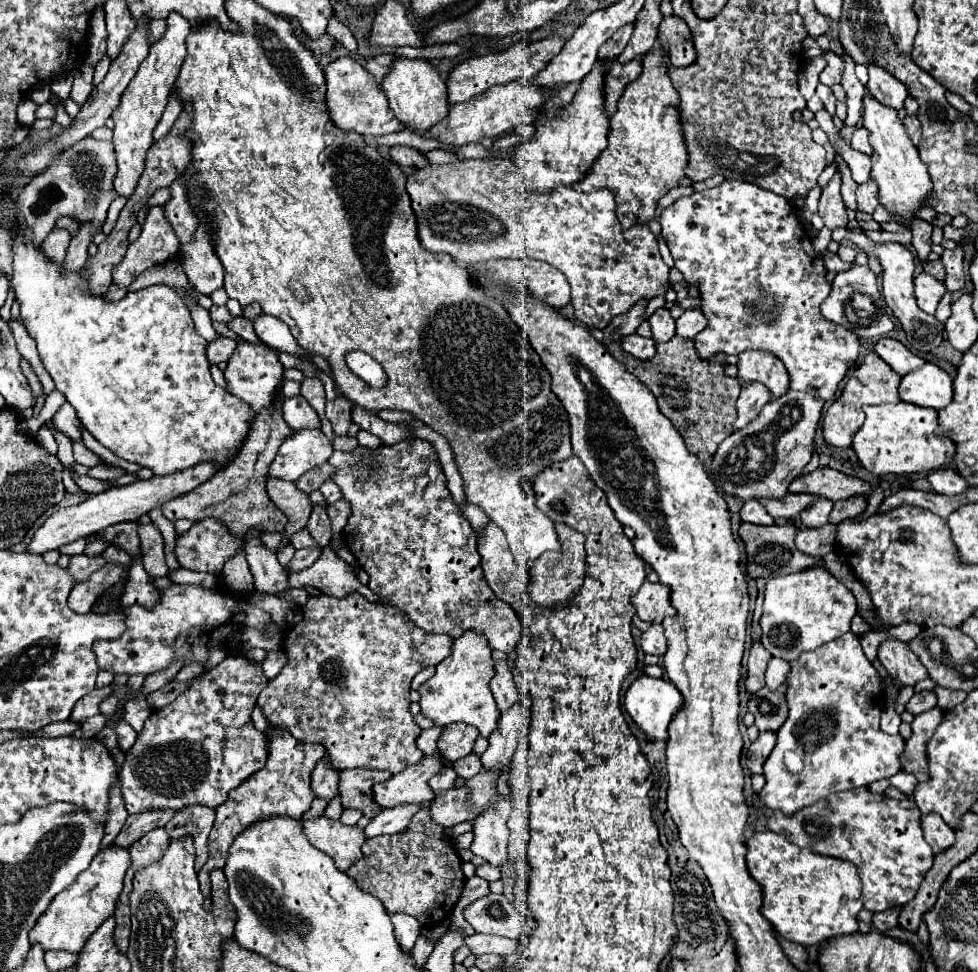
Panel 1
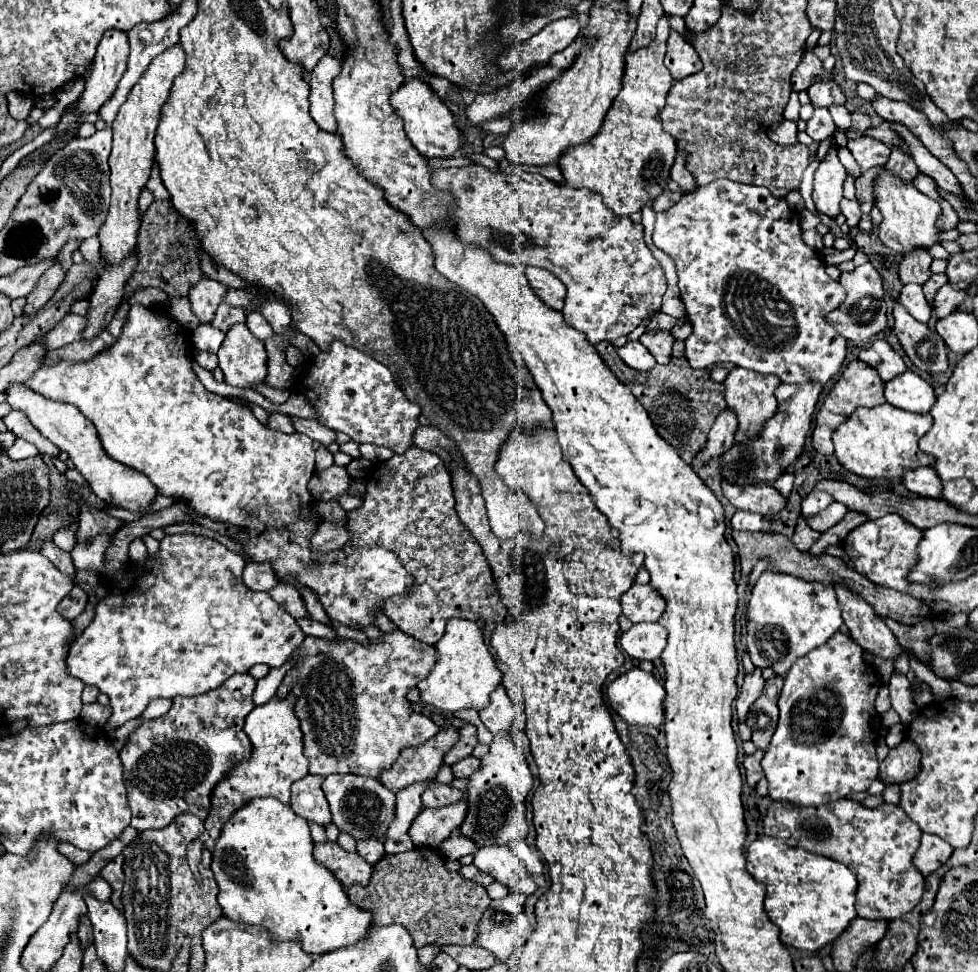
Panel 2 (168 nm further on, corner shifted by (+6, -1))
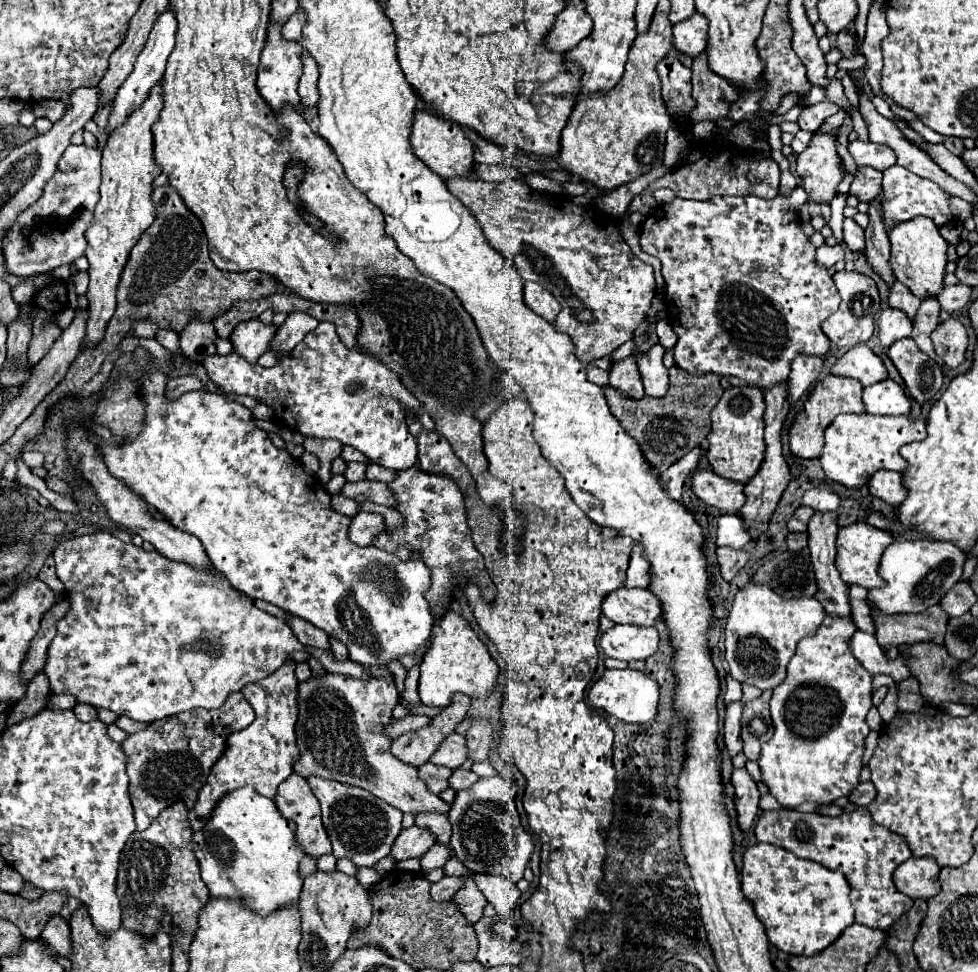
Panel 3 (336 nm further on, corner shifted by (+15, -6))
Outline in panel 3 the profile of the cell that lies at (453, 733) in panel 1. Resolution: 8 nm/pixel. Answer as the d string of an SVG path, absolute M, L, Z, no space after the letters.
M452 733L448 735L442 745L436 749L436 753L430 757L430 763L436 763L436 765L444 765L444 767L450 767L450 769L456 769L460 767L468 757L468 747L466 747L466 737L464 735L458 735L458 733Z

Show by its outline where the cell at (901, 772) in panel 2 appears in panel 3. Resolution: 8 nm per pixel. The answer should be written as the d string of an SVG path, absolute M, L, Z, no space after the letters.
M860 783L852 795L850 795L850 801L856 803L856 805L868 805L872 803L876 797L876 787L872 783Z

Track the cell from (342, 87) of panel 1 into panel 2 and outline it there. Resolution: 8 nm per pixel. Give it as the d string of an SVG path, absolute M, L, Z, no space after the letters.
M325 54L319 60L319 66L311 72L311 116L313 120L327 132L337 132L337 124L333 120L333 78L341 72L341 60Z

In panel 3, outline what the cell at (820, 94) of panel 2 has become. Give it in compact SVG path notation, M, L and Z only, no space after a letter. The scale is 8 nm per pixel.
M822 101L822 103L816 103L816 105L810 105L810 107L804 107L800 117L798 117L798 125L800 129L808 129L808 131L816 131L820 127L820 123L838 113L836 105L832 105L830 101Z

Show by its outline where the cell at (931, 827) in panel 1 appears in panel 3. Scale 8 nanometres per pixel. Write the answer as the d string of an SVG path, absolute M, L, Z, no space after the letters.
M910 857L894 871L894 883L912 899L928 899L940 891L938 871L932 857Z

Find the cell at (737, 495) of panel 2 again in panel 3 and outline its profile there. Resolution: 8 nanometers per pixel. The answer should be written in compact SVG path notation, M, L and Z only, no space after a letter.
M696 471L692 477L692 491L722 513L740 513L746 501L742 483L718 477L714 471Z

